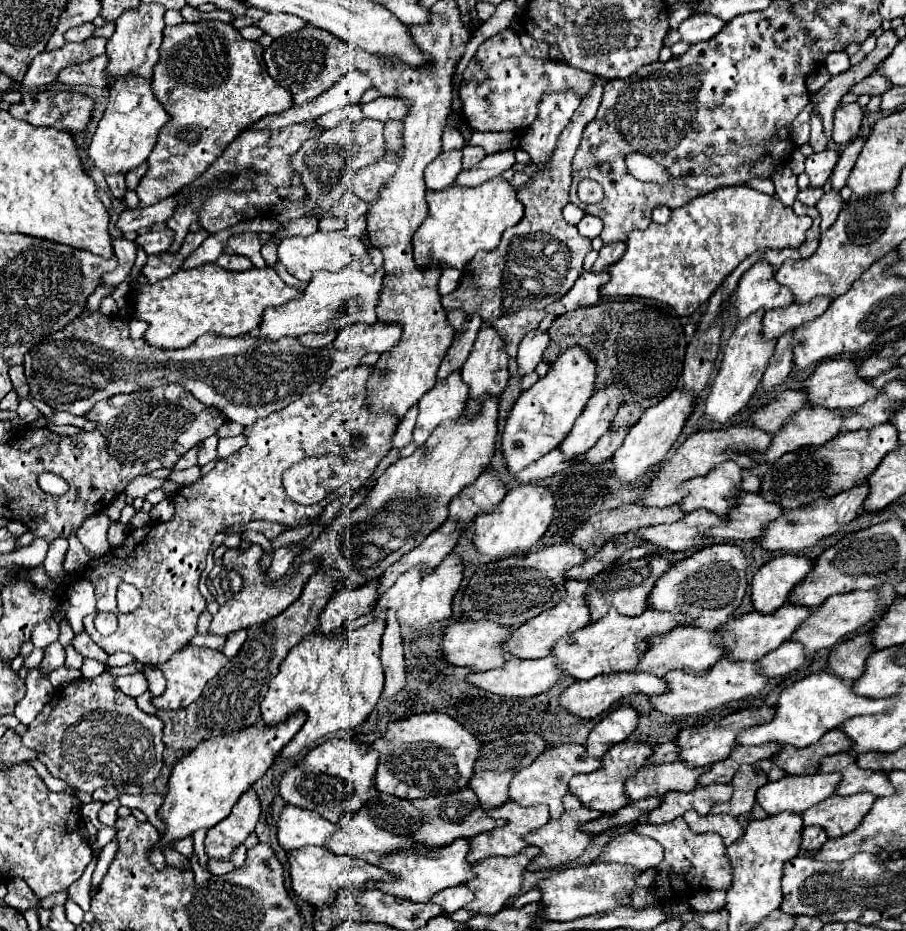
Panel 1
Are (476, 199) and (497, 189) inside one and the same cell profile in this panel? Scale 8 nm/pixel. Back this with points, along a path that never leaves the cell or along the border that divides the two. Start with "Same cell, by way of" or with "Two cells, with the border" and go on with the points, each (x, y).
Same cell, by way of (501, 194)

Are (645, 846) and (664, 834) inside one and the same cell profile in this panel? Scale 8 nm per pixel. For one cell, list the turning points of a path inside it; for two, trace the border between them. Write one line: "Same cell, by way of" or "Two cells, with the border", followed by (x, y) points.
Two cells, with the border (633, 830), (641, 835), (655, 839), (664, 847), (663, 862), (659, 863), (656, 868)

